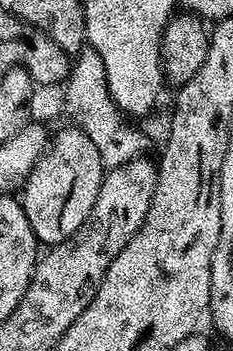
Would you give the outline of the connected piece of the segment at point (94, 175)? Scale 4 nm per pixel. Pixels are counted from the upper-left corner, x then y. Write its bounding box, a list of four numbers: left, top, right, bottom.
[20,124,104,248]

